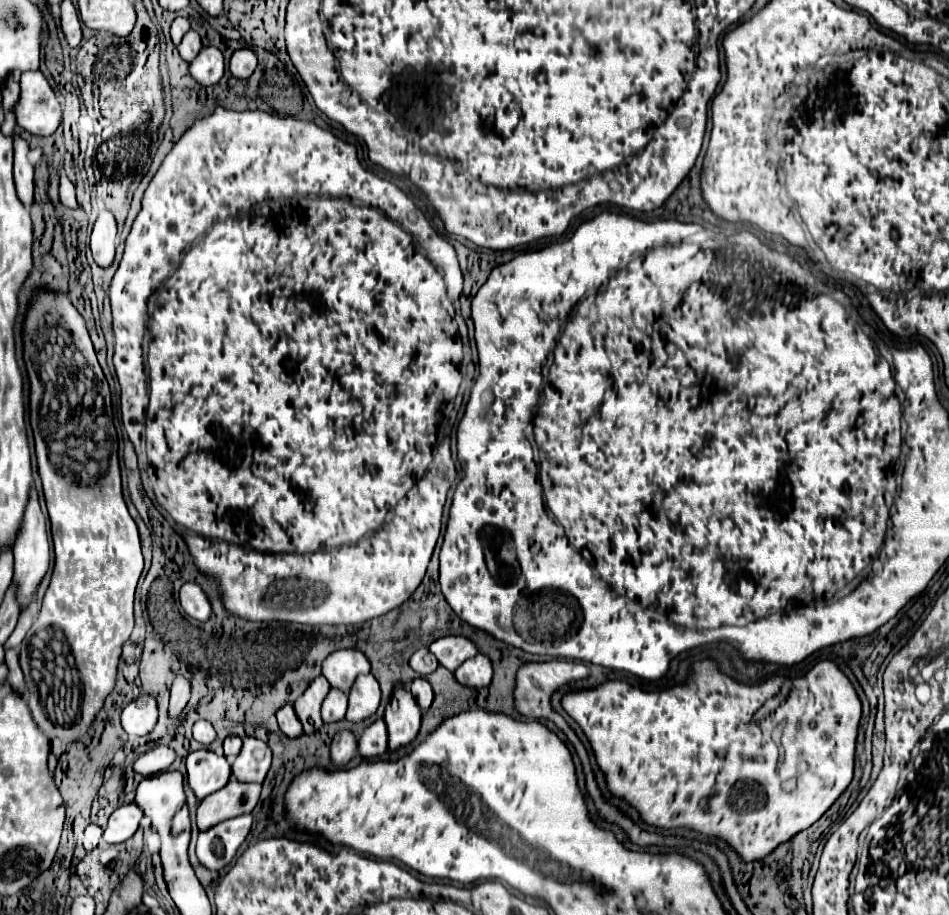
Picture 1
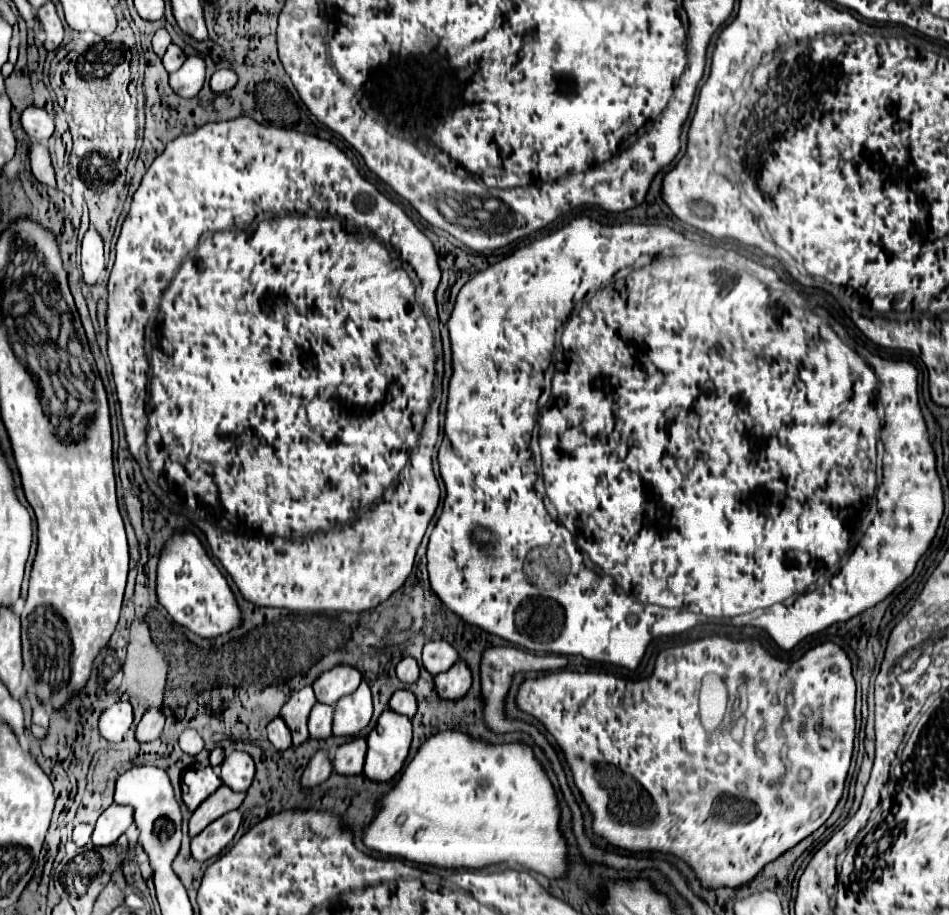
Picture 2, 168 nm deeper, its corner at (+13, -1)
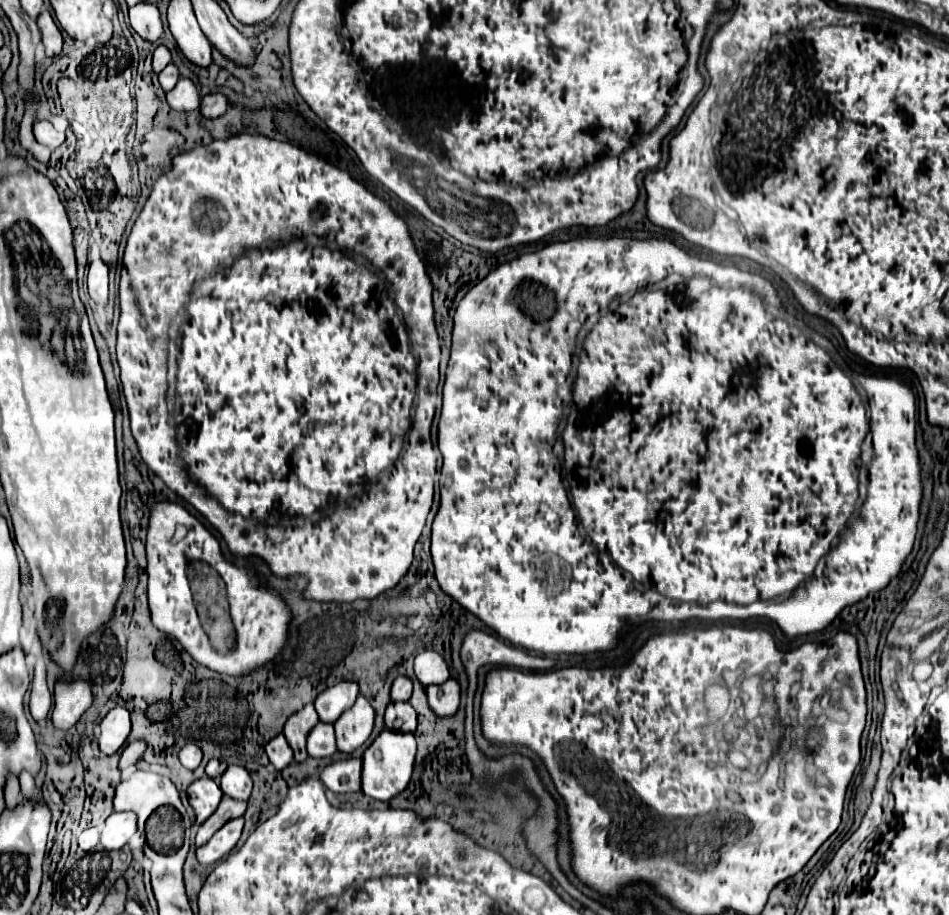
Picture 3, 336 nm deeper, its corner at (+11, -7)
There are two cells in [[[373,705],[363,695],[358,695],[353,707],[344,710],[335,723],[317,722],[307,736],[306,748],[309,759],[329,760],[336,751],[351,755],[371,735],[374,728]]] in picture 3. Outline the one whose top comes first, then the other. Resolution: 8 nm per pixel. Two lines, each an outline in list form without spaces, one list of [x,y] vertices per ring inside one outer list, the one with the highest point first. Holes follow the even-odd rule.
[[[358,695],[353,707],[344,710],[334,723],[337,751],[351,755],[371,735],[374,728],[373,705],[363,695]]]
[[[317,722],[307,736],[306,748],[309,759],[326,758],[323,761],[329,760],[337,751],[334,723]]]

